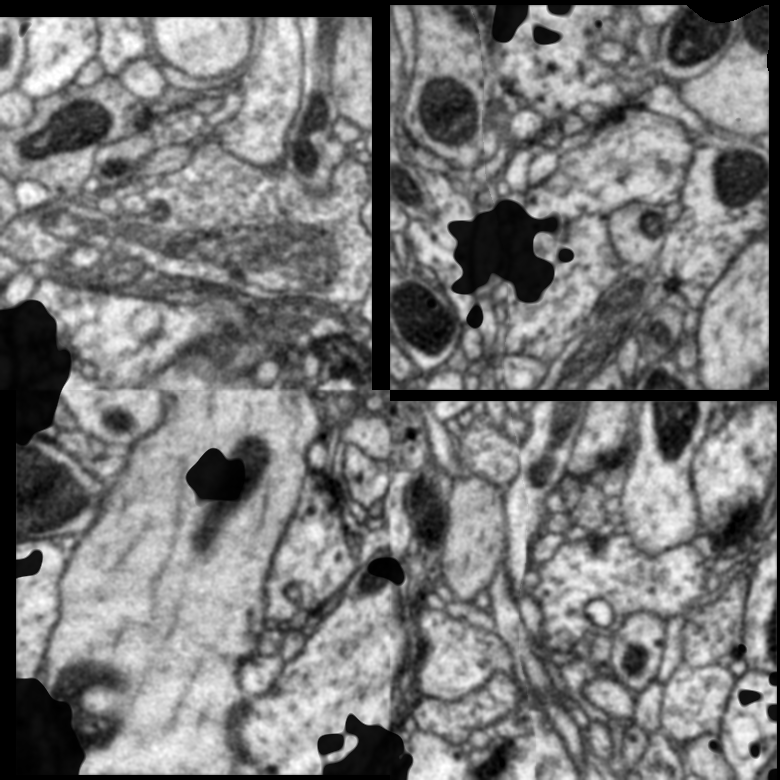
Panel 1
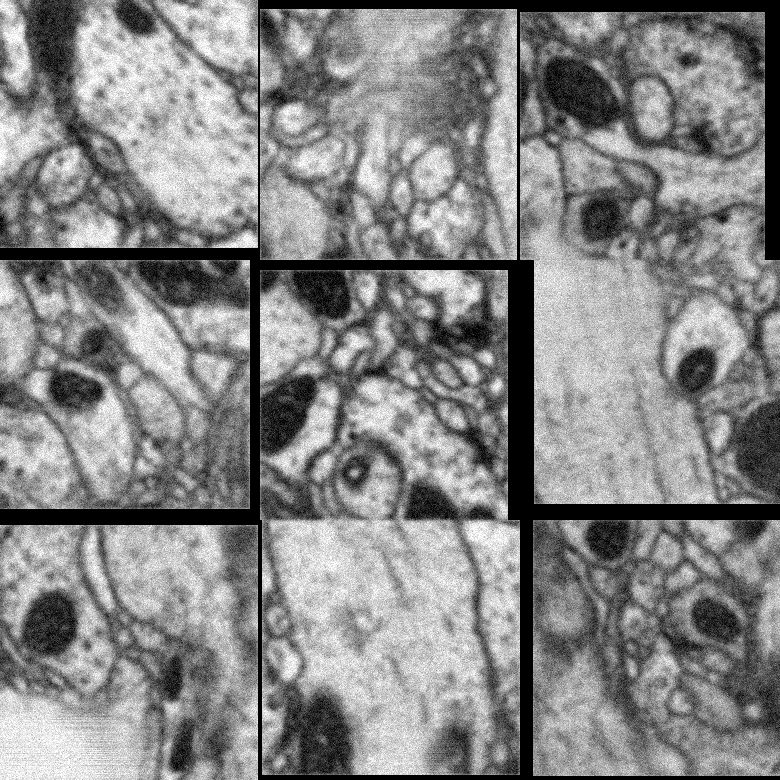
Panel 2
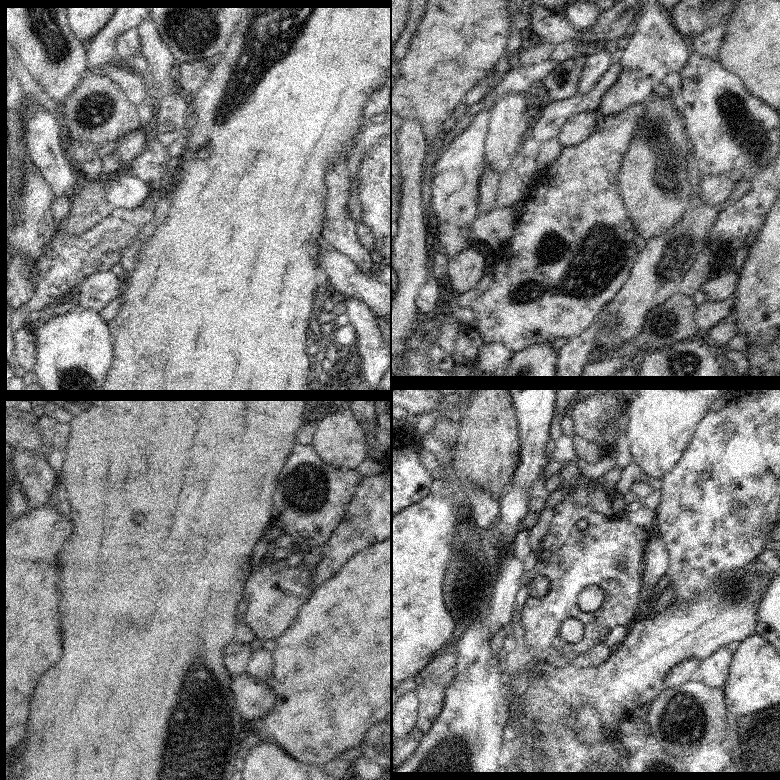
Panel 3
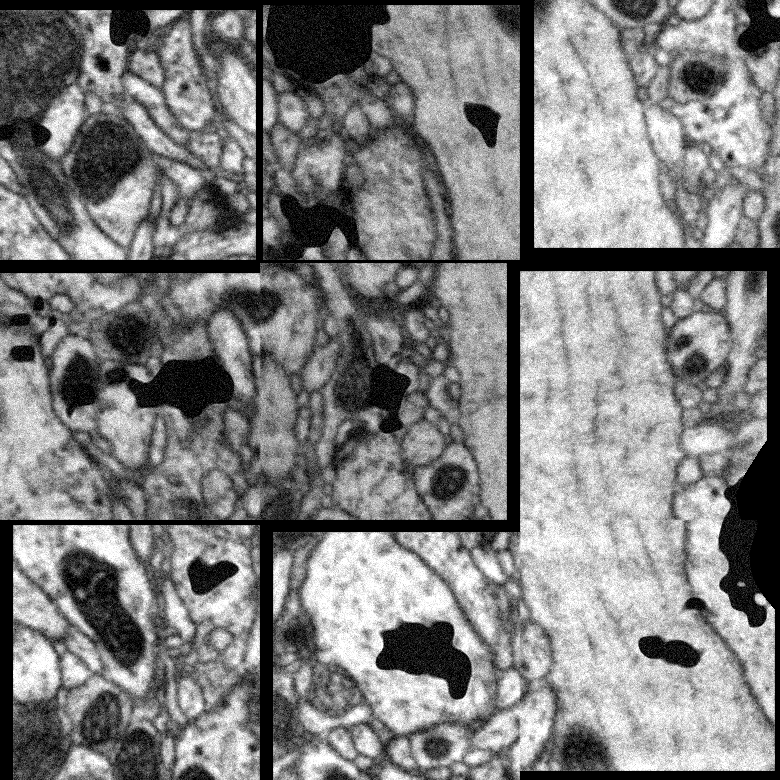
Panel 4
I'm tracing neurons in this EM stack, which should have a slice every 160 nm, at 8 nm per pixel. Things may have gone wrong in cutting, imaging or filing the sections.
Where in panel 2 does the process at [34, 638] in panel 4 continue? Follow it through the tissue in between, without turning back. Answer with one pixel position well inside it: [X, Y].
[532, 188]

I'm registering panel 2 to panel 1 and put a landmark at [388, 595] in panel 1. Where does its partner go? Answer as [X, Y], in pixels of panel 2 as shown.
[133, 51]

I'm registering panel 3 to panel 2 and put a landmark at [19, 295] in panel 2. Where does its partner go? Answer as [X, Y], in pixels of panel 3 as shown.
[740, 281]

